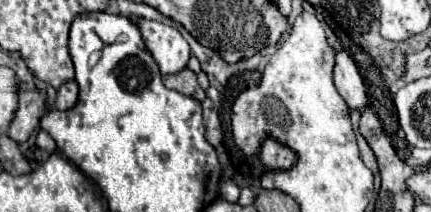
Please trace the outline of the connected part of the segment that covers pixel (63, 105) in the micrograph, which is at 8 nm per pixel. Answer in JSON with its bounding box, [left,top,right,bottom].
[54,80,78,110]

